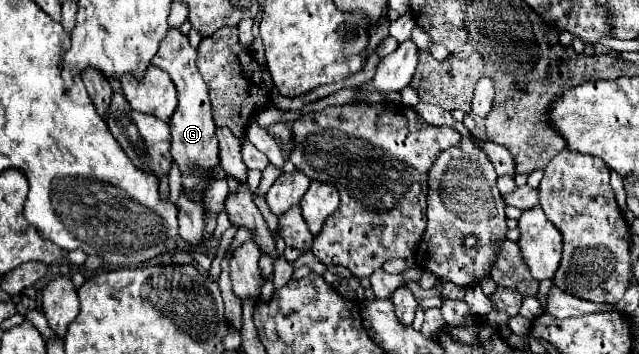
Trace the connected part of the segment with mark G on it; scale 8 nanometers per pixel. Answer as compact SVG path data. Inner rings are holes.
M168 29L168 35L160 43L160 49L156 57L152 59L154 67L164 69L172 83L178 89L178 107L170 119L170 129L172 129L172 157L180 167L182 173L182 191L192 197L196 187L200 187L204 181L202 195L208 189L208 179L218 167L218 141L216 141L216 125L212 121L212 111L210 111L210 101L208 101L208 87L196 67L196 57L198 51L190 47L188 37L182 35L178 29Z

